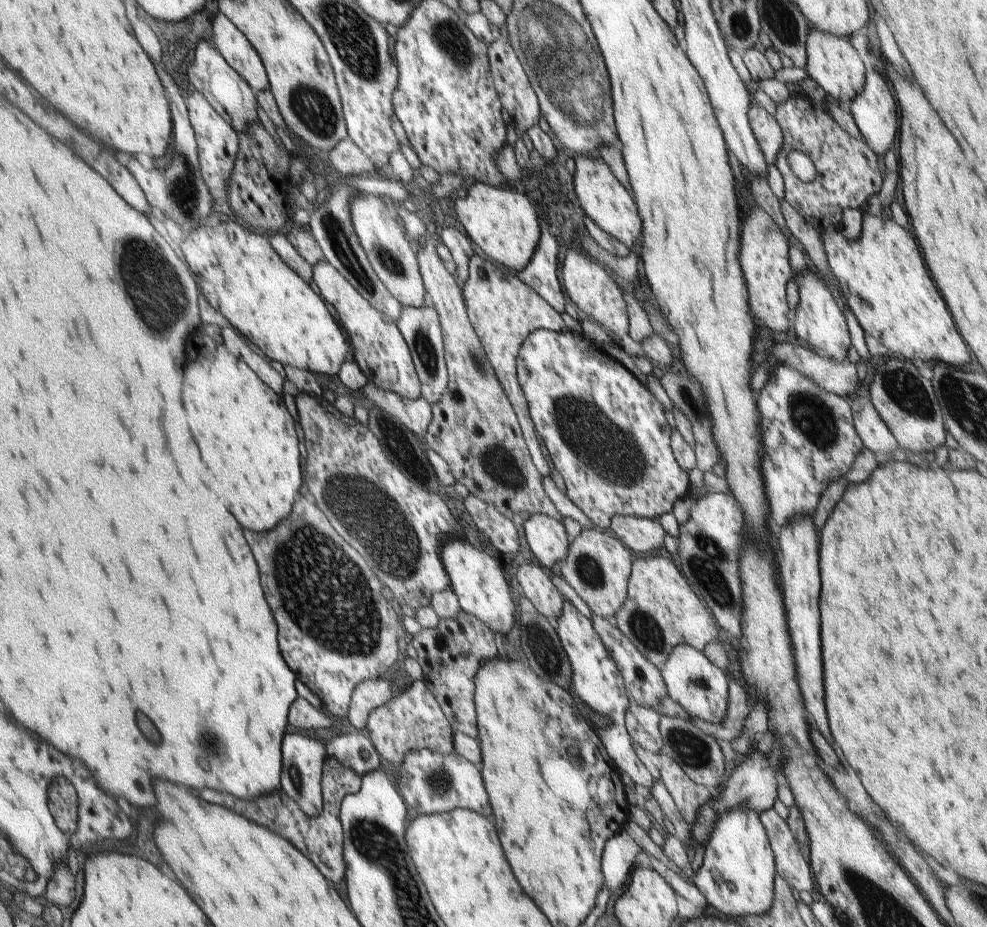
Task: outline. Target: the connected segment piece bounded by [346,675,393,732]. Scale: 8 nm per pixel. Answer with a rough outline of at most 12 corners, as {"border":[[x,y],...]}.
{"border":[[388,676],[355,686],[348,722],[367,731],[372,712],[393,700]]}

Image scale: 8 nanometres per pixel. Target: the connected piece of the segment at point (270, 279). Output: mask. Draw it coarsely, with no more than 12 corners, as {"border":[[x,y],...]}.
{"border":[[238,219],[182,256],[279,368],[337,379],[356,358],[324,297]]}

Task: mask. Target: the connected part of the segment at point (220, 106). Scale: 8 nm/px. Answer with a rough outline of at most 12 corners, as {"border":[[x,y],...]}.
{"border":[[209,42],[187,78],[237,132],[259,121],[254,88]]}

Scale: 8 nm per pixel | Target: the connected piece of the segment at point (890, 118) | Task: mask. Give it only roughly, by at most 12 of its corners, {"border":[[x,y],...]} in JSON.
{"border":[[872,68],[848,104],[861,139],[884,156],[897,134],[891,90]]}

